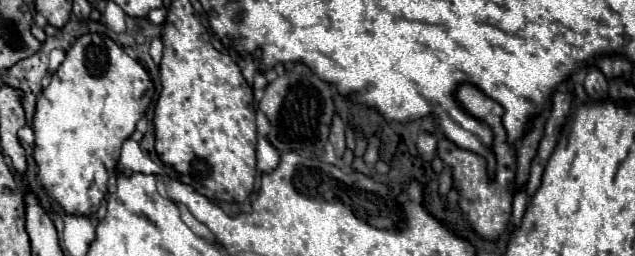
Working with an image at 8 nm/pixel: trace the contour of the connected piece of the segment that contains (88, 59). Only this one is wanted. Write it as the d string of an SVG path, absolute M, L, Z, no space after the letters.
M97 33L83 35L67 51L65 61L53 73L51 83L41 91L35 107L35 119L31 123L35 133L33 159L37 163L37 177L47 195L67 215L95 215L101 201L107 195L109 177L119 163L119 151L125 139L135 131L135 123L143 117L153 97L153 83L149 73L111 39L103 39Z

